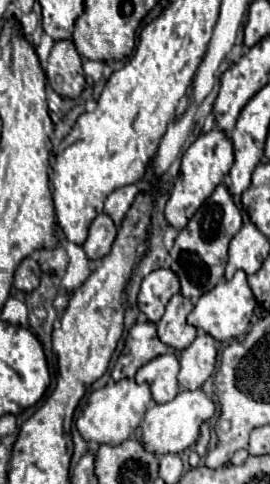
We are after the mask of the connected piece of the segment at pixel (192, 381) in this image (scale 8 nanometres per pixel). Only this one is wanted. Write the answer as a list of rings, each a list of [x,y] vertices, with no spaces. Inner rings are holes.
[[[199,332],[191,346],[187,346],[181,352],[181,372],[179,372],[179,384],[185,390],[197,390],[203,386],[203,382],[215,372],[217,362],[217,348],[215,338],[211,338],[207,332]]]

